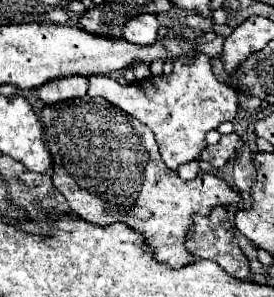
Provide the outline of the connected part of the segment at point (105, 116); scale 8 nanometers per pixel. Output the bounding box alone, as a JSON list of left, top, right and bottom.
[42,96,242,268]

